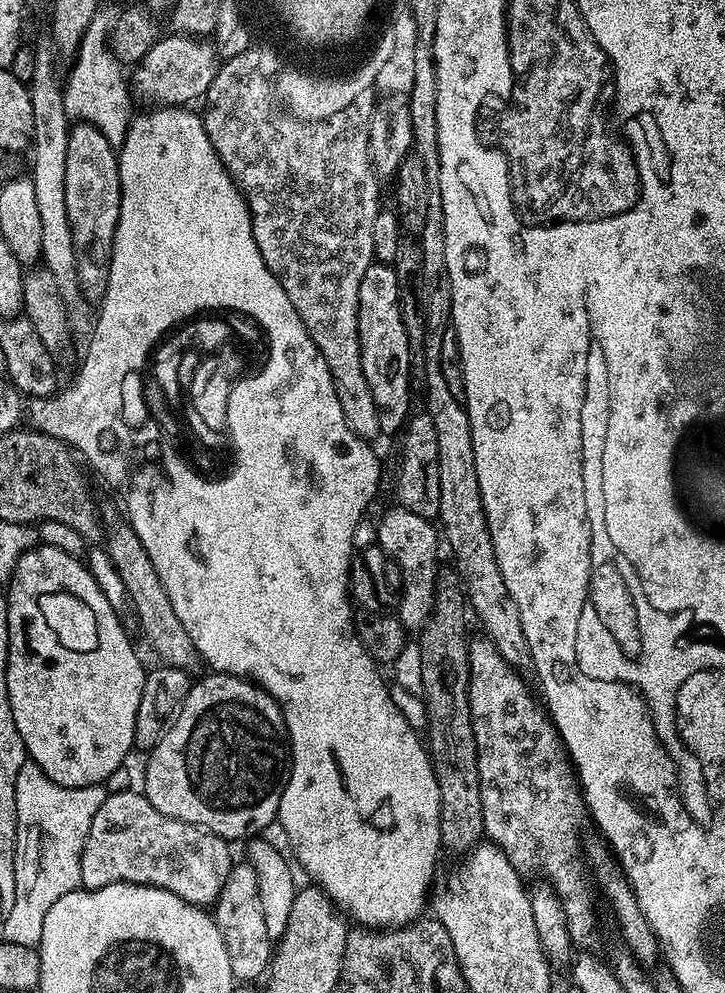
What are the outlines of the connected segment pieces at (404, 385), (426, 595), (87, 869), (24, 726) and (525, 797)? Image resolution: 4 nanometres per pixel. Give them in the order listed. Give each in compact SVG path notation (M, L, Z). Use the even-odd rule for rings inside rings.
M374 262L362 276L362 286L358 292L358 334L362 370L366 374L366 382L370 382L370 394L374 394L381 433L399 433L408 423L413 411L408 371L412 368L414 353L408 345L408 335L400 309L400 283L392 264Z
M393 506L376 525L379 548L389 556L400 571L400 599L398 601L398 615L405 629L423 629L432 617L432 607L436 601L436 578L438 567L436 559L440 556L442 536L437 525L426 518L418 518L414 510Z
M113 791L98 806L94 822L90 822L80 882L88 890L111 884L148 884L173 892L191 904L212 906L234 867L228 848L229 841L221 836L154 810L143 791Z
M41 543L23 554L13 570L12 578L6 588L8 597L8 613L10 614L10 658L6 674L6 688L10 690L10 708L14 710L14 722L18 725L18 734L22 734L22 742L28 751L28 759L37 764L45 774L58 786L67 788L85 788L91 784L103 785L124 764L128 751L133 751L134 722L138 718L138 702L142 702L144 677L146 668L140 665L140 656L132 649L132 640L126 629L120 625L121 613L115 612L106 602L106 594L98 590L98 582L88 572L87 563L83 559L66 554L54 546Z
M487 638L473 639L468 645L470 654L470 714L472 715L472 729L476 735L476 745L478 746L478 770L480 771L480 797L482 798L482 814L484 815L484 835L491 843L499 846L506 854L506 858L515 866L516 871L521 874L527 872L542 872L543 879L556 889L556 895L564 903L564 909L568 915L568 929L572 935L573 945L580 946L583 940L588 940L592 936L592 931L596 928L596 916L592 913L592 900L584 893L584 884L580 881L580 864L576 859L580 856L580 827L586 824L586 805L578 783L578 777L574 771L574 765L568 755L568 749L564 747L564 741L560 739L555 724L552 723L548 709L539 699L532 697L532 692L528 689L525 677L517 672L515 668L509 666L504 661L502 654L492 645L492 641Z

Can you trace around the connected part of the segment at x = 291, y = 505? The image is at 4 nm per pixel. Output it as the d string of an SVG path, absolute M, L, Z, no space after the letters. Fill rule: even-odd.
M156 106L151 110L153 112L131 121L124 143L118 148L122 190L120 222L115 246L112 248L108 289L101 305L102 316L96 324L96 341L81 362L76 381L65 392L63 389L55 398L47 400L32 398L27 401L26 420L35 431L63 440L83 457L86 464L88 459L87 467L92 467L112 488L119 486L120 472L132 472L132 477L128 480L128 493L124 496L124 504L128 507L127 523L138 534L142 546L146 546L146 554L150 554L150 562L154 562L154 570L158 570L158 578L162 578L162 586L166 586L166 594L170 594L174 614L182 618L182 626L186 626L186 634L190 634L190 642L194 642L201 661L205 665L209 664L212 672L242 676L253 684L260 685L280 703L280 708L284 711L288 743L292 745L292 776L282 794L278 828L288 835L289 842L296 847L295 863L299 867L301 864L316 879L313 880L315 887L322 889L345 917L353 921L356 919L357 925L377 930L401 928L403 924L421 919L423 912L420 911L423 908L425 911L437 879L436 863L442 855L440 795L438 778L434 778L432 758L425 741L416 737L419 736L417 729L412 728L410 722L402 718L402 710L394 706L388 693L389 685L384 684L380 677L381 669L377 661L373 660L356 636L348 571L352 569L355 527L360 520L365 519L367 512L364 511L380 488L380 460L372 449L373 445L350 430L346 414L342 414L342 402L326 366L326 358L322 358L318 346L314 346L302 318L298 318L298 310L294 310L294 302L290 302L286 290L282 290L278 278L266 266L254 238L248 204L232 181L232 175L224 169L224 163L218 158L204 129L203 119L197 113L195 116L188 112L192 110L184 106ZM208 304L232 304L232 308L248 308L248 312L256 312L256 316L268 324L268 332L276 332L276 336L272 336L272 344L276 344L276 348L272 348L272 368L268 368L264 376L256 376L256 380L240 384L240 388L236 388L236 396L232 396L232 404L236 404L232 436L236 436L240 468L236 468L236 476L232 476L232 480L224 480L224 484L204 484L204 480L196 480L196 476L192 476L192 472L184 472L184 464L180 464L180 460L176 460L176 456L172 456L172 452L160 444L156 428L152 428L152 424L148 424L148 416L144 416L144 404L140 404L140 376L136 376L136 368L140 368L140 360L144 360L144 348L156 340L156 332L160 332L160 328L168 328L176 316L184 316L184 312L192 312L192 308L208 308Z

